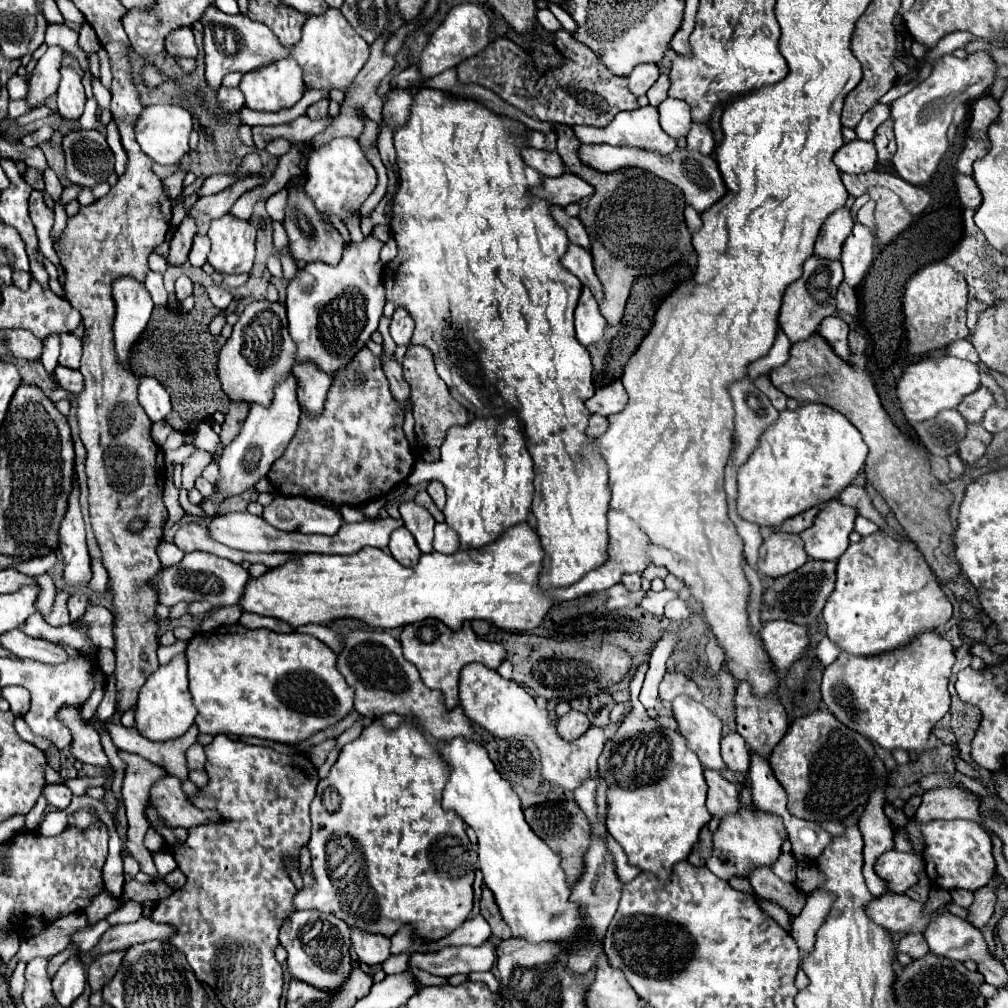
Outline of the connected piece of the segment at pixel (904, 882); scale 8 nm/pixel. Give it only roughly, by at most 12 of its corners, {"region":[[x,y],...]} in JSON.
{"region":[[890,850],[876,860],[876,874],[896,894],[918,882],[924,862]]}

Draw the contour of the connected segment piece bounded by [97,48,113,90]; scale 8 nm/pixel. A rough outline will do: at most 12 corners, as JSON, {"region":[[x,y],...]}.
{"region":[[97,52],[100,59],[100,81],[110,90],[112,72],[107,52]]}

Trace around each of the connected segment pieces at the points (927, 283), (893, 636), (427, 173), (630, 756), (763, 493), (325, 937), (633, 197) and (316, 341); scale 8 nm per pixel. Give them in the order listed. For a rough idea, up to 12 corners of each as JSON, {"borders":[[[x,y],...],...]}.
{"borders":[[[946,262],[906,282],[912,354],[968,338],[968,284]],[[912,540],[850,544],[828,638],[878,656],[944,626],[952,604]],[[442,90],[394,134],[386,300],[516,410],[542,588],[606,560],[582,284],[528,126]],[[638,702],[606,742],[610,836],[660,882],[706,810],[698,754]],[[786,408],[738,470],[738,512],[776,528],[856,478],[838,410]],[[318,910],[280,928],[288,972],[334,990],[350,974],[350,926]],[[554,124],[580,202],[600,312],[614,326],[638,276],[694,254],[678,188],[642,168],[582,164]],[[382,242],[288,284],[294,362],[336,378],[384,308]]]}

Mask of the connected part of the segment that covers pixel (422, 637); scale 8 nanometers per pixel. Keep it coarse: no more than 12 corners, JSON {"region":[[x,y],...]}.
{"region":[[432,618],[408,624],[400,644],[422,682],[458,706],[466,664],[496,670],[504,646],[452,632]]}

